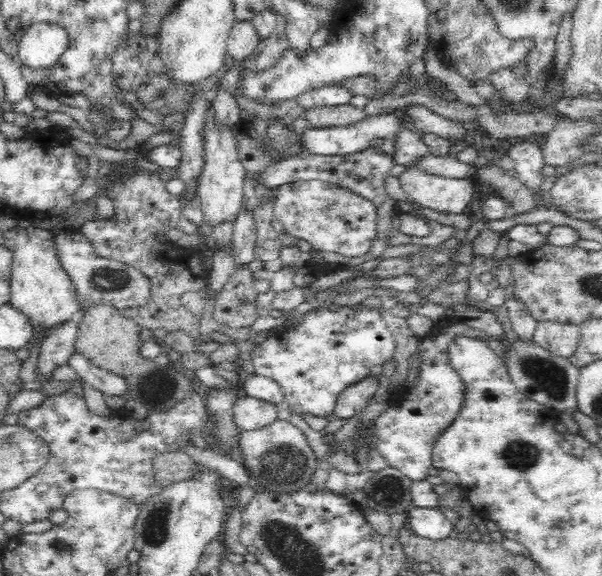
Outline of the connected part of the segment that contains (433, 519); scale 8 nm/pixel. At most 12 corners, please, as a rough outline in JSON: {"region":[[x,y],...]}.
{"region":[[413,507],[408,526],[422,538],[443,540],[453,530],[438,508]]}

